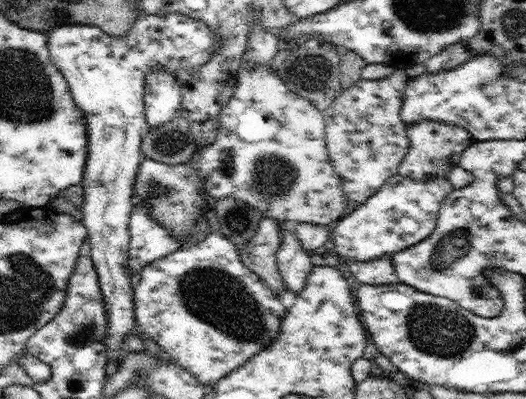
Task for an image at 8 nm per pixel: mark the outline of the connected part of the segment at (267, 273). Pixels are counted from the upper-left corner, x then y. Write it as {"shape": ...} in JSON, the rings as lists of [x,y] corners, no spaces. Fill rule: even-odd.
{"shape":[[[262,216],[258,232],[239,249],[242,262],[250,267],[264,282],[281,297],[285,289],[277,267],[276,253],[282,244],[281,226],[273,218]],[[276,290],[280,292],[276,292]]]}

